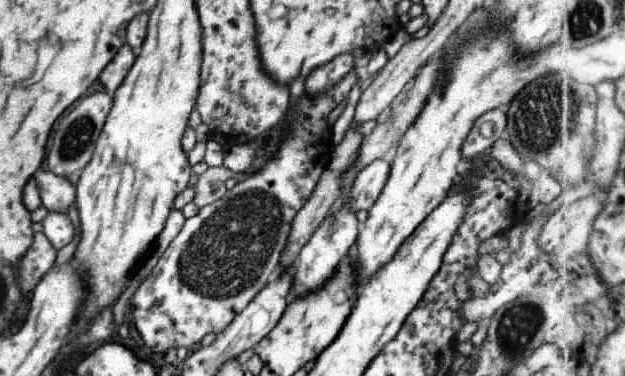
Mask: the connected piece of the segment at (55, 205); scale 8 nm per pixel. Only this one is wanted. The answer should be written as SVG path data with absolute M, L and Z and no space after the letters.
M39 170L35 176L42 206L48 211L74 215L76 188L66 177Z

